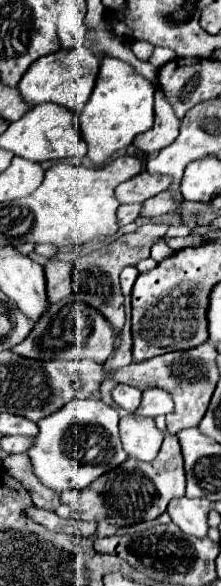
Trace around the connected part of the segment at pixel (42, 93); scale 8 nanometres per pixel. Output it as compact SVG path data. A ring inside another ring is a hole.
M77 47L77 49L59 49L57 53L51 53L47 57L37 59L23 79L19 81L19 91L23 99L33 107L39 103L57 103L65 105L71 111L81 111L85 103L91 97L91 91L95 87L95 79L99 75L99 59L93 51L87 47Z

